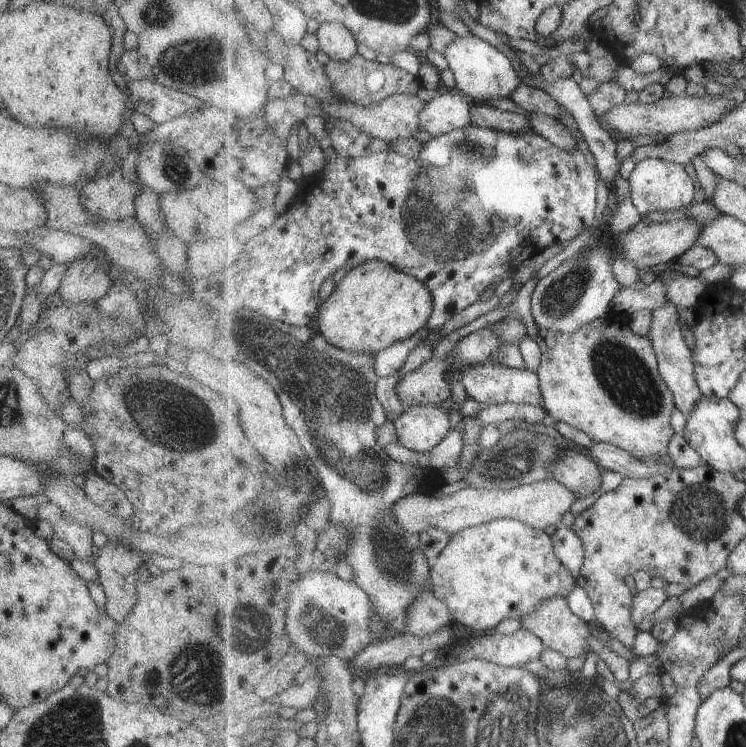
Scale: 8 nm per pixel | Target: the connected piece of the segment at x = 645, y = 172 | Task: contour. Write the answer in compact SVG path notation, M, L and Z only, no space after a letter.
M647 158L639 162L628 182L632 202L642 218L655 210L676 211L694 200L701 200L697 183L687 172L686 165L668 160Z

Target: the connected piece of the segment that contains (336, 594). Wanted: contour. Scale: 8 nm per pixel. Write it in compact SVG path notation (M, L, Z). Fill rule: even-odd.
M311 569L289 588L285 628L293 647L308 655L326 657L333 653L348 659L373 643L371 610L374 610L371 597L357 581L342 580L334 571Z

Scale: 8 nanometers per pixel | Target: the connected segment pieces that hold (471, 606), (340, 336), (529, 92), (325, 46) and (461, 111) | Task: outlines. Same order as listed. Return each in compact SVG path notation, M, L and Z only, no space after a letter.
M515 519L496 520L460 530L434 561L431 574L435 594L439 600L447 603L455 623L463 624L477 633L495 630L506 618L521 620L551 596L569 598L573 588L578 585L573 570L565 566L555 552L553 538L547 532Z
M373 259L348 270L331 295L320 305L315 326L337 348L376 355L397 342L403 342L415 336L419 330L428 326L433 313L434 295L426 282L383 260Z
M525 82L518 86L514 94L509 94L508 98L515 106L519 106L526 112L547 114L547 116L557 119L563 116L560 104L548 92L537 87L530 87Z
M327 22L316 32L320 50L332 60L347 62L357 54L357 40L354 34L341 22Z
M441 90L439 96L427 102L427 106L421 110L421 130L438 137L469 126L473 123L473 102L463 93Z

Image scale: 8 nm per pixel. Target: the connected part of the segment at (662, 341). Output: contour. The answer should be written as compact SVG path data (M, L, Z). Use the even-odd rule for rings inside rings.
M664 299L661 308L652 310L652 323L648 336L654 343L655 352L658 354L659 370L665 382L670 386L674 394L674 400L678 410L686 417L691 416L695 410L695 404L703 398L703 392L696 378L696 370L691 348L685 342L685 336L681 332L680 308L673 302Z

